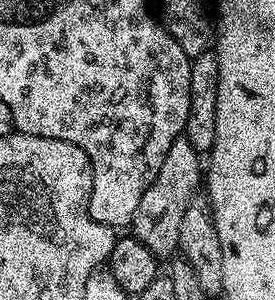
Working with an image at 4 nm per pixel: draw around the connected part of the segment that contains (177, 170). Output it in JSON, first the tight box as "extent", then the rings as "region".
{"extent":[132,138,204,258],"region":[[[180,138],[168,146],[168,154],[164,158],[164,166],[160,166],[160,174],[144,190],[144,198],[140,198],[140,206],[134,215],[132,235],[152,254],[159,258],[170,258],[178,252],[180,242],[180,222],[184,222],[184,210],[188,210],[188,202],[199,191],[204,180],[204,168],[200,163],[200,154],[192,150],[192,144]]]}

